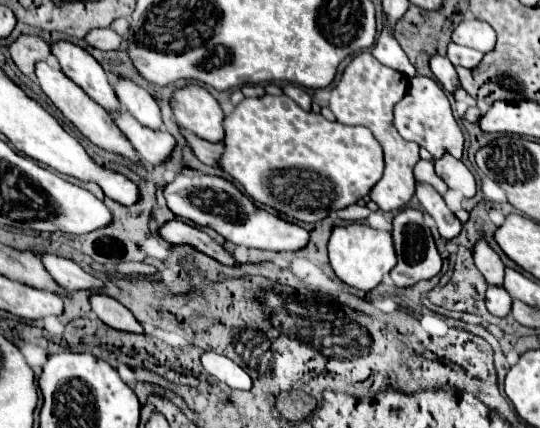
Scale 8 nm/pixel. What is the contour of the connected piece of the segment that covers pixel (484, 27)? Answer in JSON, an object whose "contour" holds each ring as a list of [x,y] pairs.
{"contour":[[[468,18],[466,22],[462,22],[460,26],[456,26],[454,34],[452,34],[452,42],[460,44],[460,46],[468,46],[474,48],[482,54],[494,50],[496,44],[496,32],[490,24],[480,22],[480,20],[472,20]]]}

